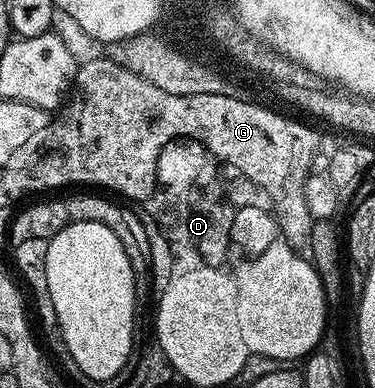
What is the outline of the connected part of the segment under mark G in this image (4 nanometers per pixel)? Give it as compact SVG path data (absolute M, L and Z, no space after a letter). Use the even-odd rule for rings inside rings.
M108 57L87 60L78 66L73 94L77 96L73 115L81 119L81 131L77 131L77 127L65 127L65 155L69 155L69 159L65 159L61 175L57 175L57 171L45 171L45 183L49 183L49 179L53 179L53 183L57 183L57 179L72 179L75 185L94 183L93 187L97 189L108 184L113 193L120 194L120 198L125 201L130 196L146 195L154 181L153 174L159 170L157 158L166 150L167 141L188 133L196 137L198 144L205 143L204 150L210 156L225 156L244 168L261 186L268 187L270 195L276 200L277 213L281 216L285 235L289 236L295 254L304 257L311 255L311 231L315 221L305 208L303 185L311 173L312 167L309 166L317 155L317 135L308 127L308 122L300 118L288 119L269 107L248 103L245 97L215 96L213 93L198 93L194 96L165 93Z

